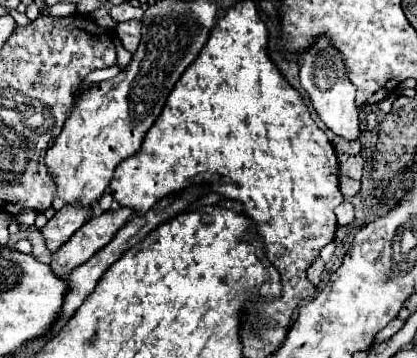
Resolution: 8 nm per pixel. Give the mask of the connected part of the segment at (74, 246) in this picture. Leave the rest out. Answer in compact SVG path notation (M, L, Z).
M120 207L118 211L104 211L102 215L92 217L52 255L52 271L58 273L58 277L64 277L74 267L88 261L96 251L112 241L116 231L124 227L132 215L132 209Z

